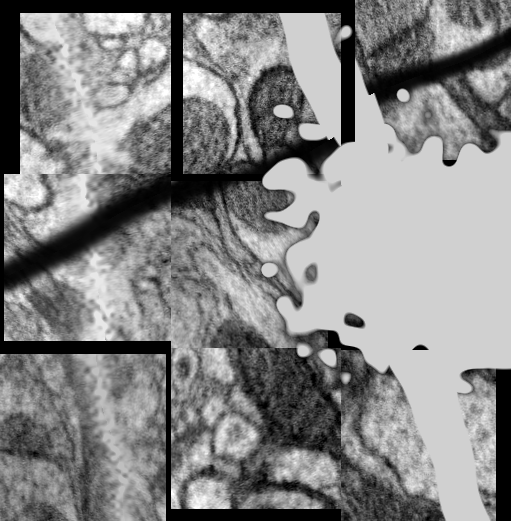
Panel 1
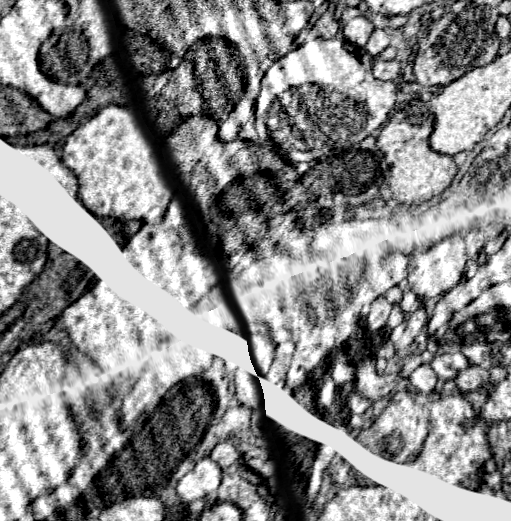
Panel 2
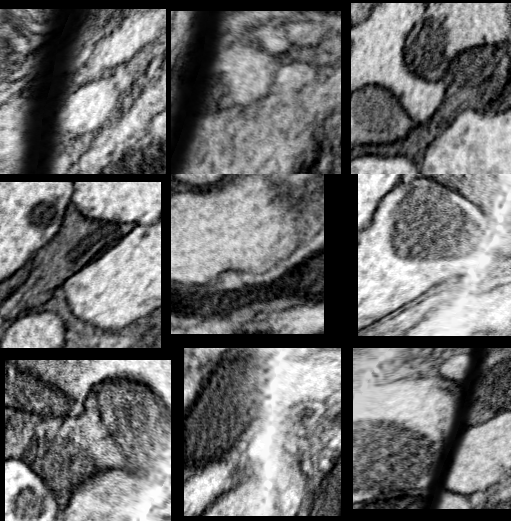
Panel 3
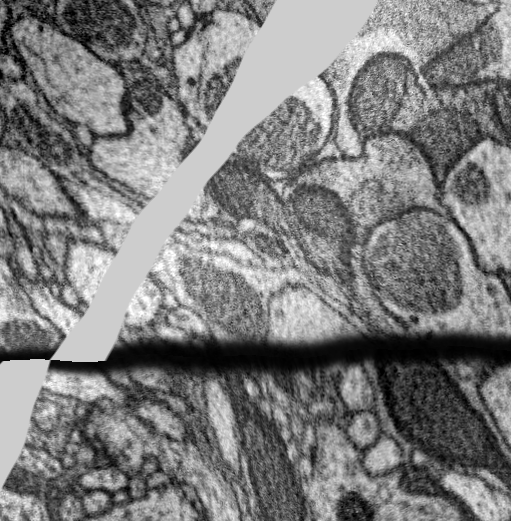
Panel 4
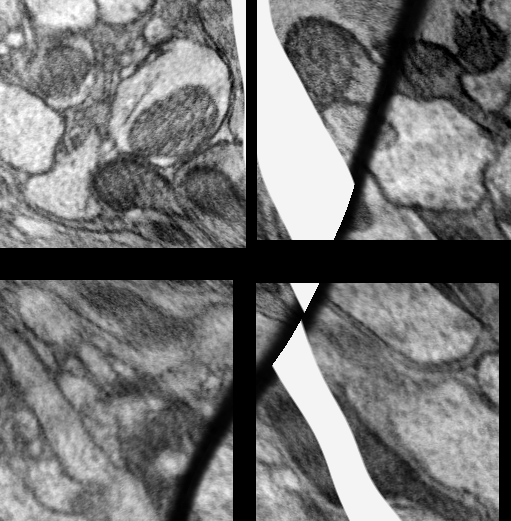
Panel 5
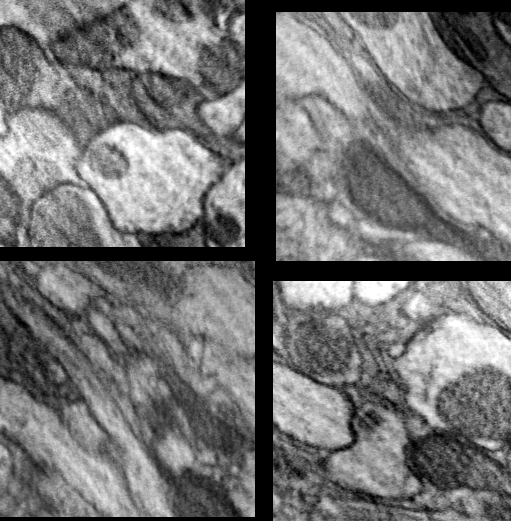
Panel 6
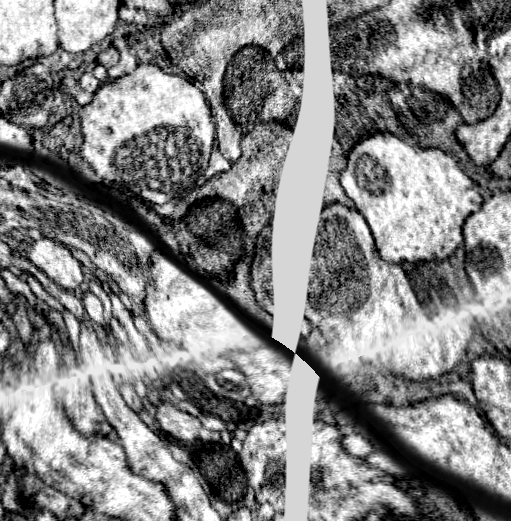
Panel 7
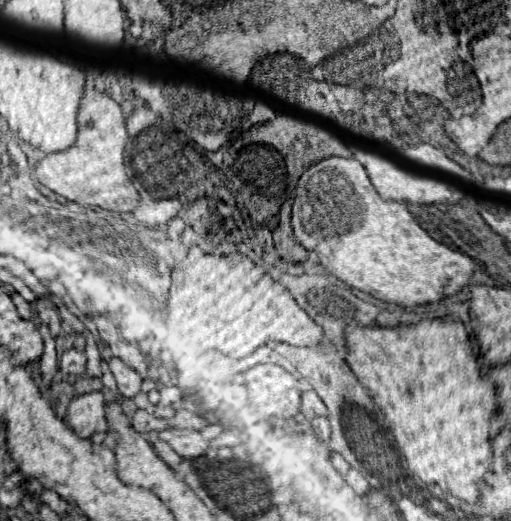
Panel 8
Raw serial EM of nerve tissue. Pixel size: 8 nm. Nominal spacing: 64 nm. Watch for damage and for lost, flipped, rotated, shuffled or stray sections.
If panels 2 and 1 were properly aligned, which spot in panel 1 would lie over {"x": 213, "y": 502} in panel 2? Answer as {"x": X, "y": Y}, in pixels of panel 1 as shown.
{"x": 215, "y": 471}

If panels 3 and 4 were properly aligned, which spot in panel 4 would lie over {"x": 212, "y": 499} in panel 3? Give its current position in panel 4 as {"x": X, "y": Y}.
{"x": 451, "y": 500}

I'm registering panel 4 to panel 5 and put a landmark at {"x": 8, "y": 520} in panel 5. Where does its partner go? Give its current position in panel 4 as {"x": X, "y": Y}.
{"x": 107, "y": 404}

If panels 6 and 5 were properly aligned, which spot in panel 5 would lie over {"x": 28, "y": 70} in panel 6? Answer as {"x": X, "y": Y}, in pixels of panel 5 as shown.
{"x": 342, "y": 64}

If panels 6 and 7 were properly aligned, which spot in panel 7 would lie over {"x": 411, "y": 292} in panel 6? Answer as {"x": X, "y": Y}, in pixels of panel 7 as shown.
{"x": 108, "y": 42}

